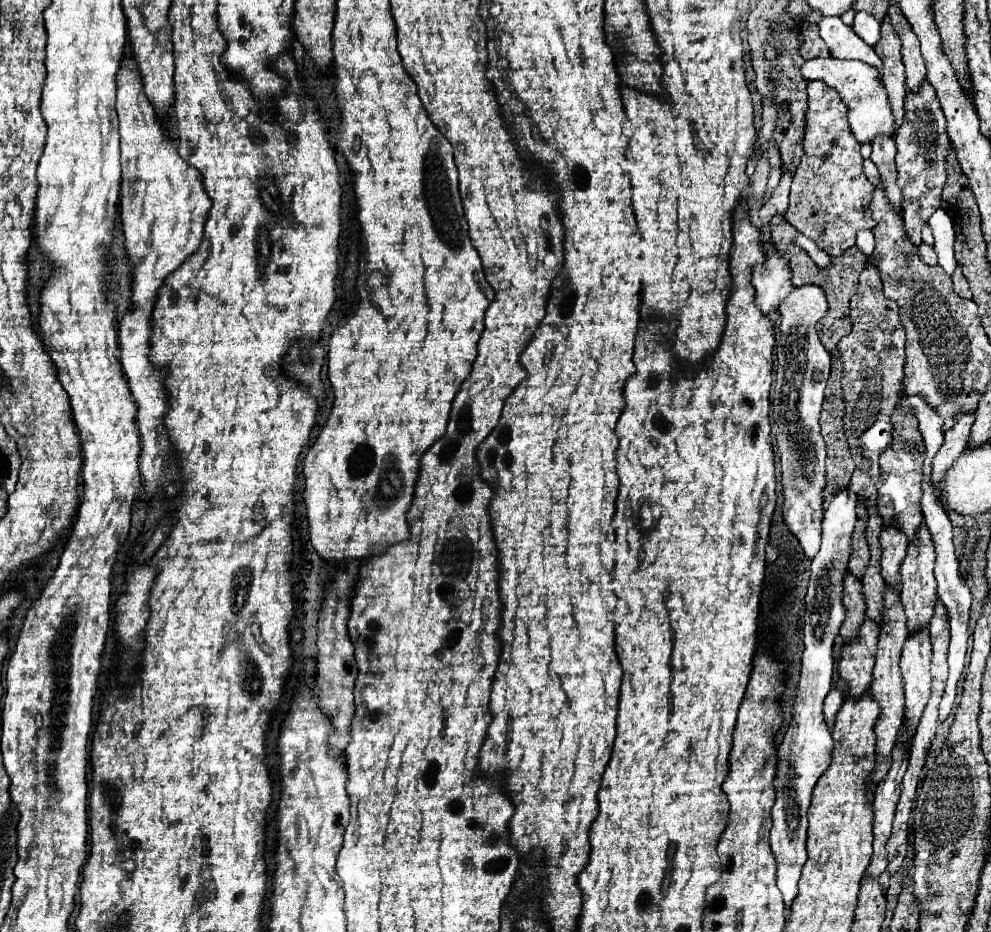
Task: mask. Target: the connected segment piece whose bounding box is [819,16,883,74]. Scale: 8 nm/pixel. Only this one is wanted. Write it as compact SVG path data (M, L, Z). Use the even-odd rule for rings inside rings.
M825 16L819 22L819 32L821 32L821 38L825 40L825 44L829 46L831 56L835 56L835 58L855 58L855 60L861 60L861 62L877 68L879 74L883 72L883 62L875 54L875 50L869 44L865 44L853 32L853 28L843 24L841 18Z

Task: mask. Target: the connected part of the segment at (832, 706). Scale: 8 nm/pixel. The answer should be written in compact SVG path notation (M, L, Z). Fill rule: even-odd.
M833 684L833 688L831 688L831 692L827 694L827 698L825 698L825 706L823 706L823 714L825 714L825 722L827 722L827 726L829 728L833 728L833 722L835 722L835 714L839 712L839 708L843 706L843 692L841 692L841 688L837 686L837 684Z

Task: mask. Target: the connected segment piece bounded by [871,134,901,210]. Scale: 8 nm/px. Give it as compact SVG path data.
M879 134L873 138L873 154L871 160L877 164L881 180L887 188L887 198L895 204L897 210L901 210L901 194L895 184L895 142L889 134Z

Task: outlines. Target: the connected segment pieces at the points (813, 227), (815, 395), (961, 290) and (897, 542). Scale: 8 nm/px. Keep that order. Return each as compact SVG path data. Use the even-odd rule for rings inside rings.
M811 80L807 92L809 110L805 116L803 156L793 176L785 218L829 256L841 256L855 244L859 230L875 228L875 220L871 218L869 210L875 186L863 174L863 156L859 152L859 142L851 132L847 106L837 90L833 90L825 82Z
M801 286L779 308L781 338L777 344L777 376L771 400L771 412L777 424L777 450L781 456L783 484L783 518L787 528L797 536L805 556L811 560L821 546L823 490L825 490L825 442L819 428L823 390L829 378L831 354L821 344L815 324L825 314L827 300L819 286Z
M955 270L955 274L953 274L953 290L955 290L961 298L971 298L969 284L967 284L965 276L961 274L961 270Z
M899 526L883 528L881 532L881 548L883 548L883 558L881 558L881 576L887 586L901 590L901 562L907 554L907 536L899 532Z

